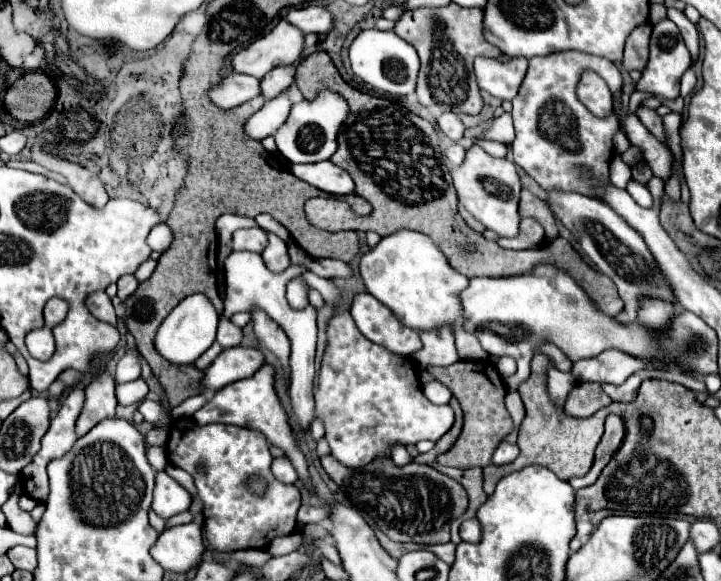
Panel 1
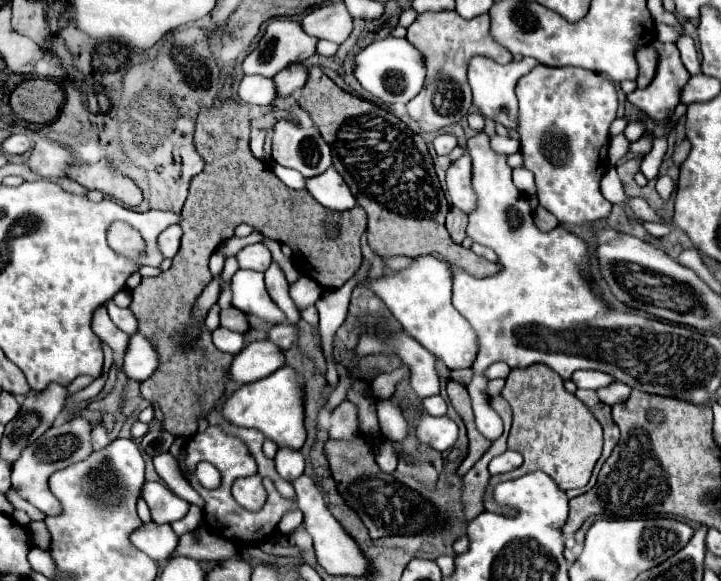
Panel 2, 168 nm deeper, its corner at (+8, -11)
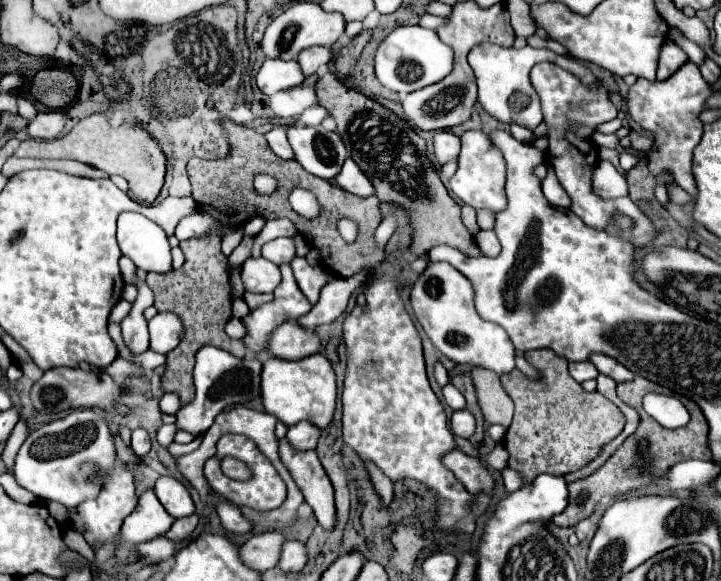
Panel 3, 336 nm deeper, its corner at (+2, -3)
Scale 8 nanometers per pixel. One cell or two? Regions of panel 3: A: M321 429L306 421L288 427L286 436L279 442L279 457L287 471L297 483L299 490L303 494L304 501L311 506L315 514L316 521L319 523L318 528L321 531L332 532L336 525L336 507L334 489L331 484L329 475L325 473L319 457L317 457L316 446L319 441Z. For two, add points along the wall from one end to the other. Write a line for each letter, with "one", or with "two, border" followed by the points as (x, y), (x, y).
A: two, border (284, 437), (296, 451), (315, 450)

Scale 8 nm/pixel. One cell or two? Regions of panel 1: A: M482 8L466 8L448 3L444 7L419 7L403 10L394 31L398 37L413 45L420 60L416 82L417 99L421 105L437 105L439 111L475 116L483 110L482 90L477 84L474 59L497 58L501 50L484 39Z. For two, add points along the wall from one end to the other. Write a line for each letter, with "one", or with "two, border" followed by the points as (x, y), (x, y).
A: one

